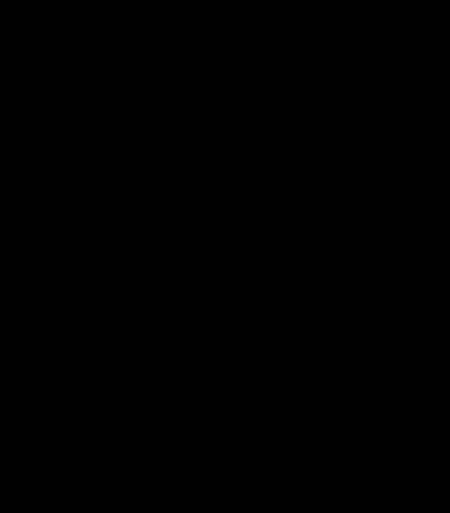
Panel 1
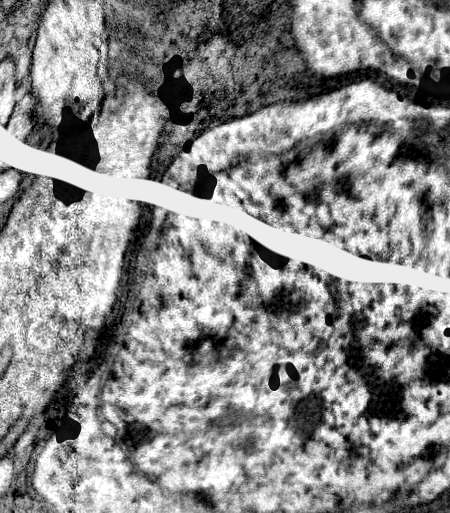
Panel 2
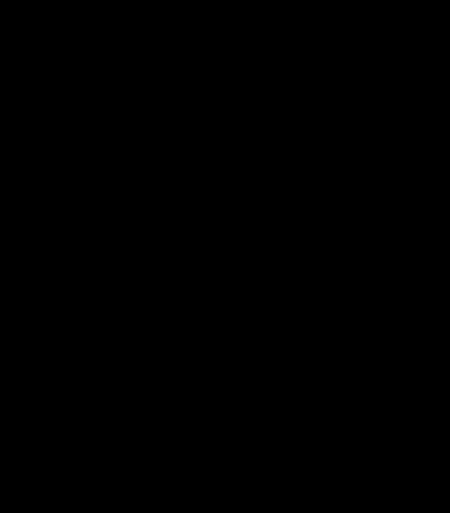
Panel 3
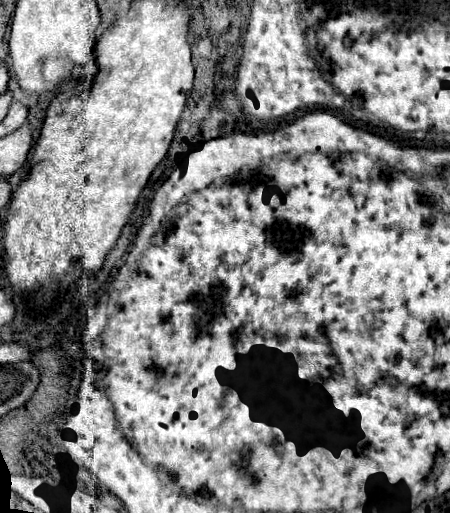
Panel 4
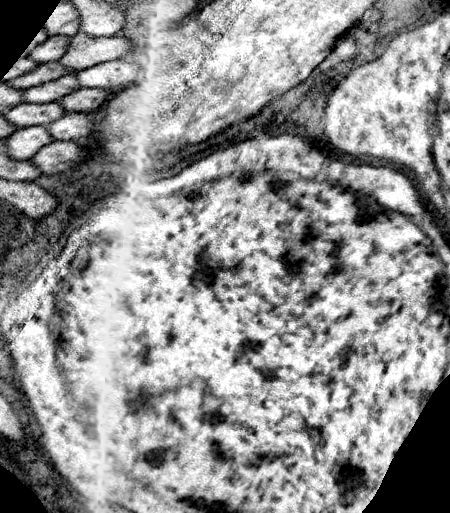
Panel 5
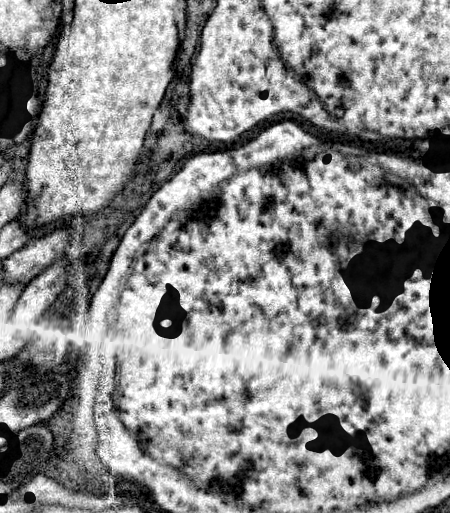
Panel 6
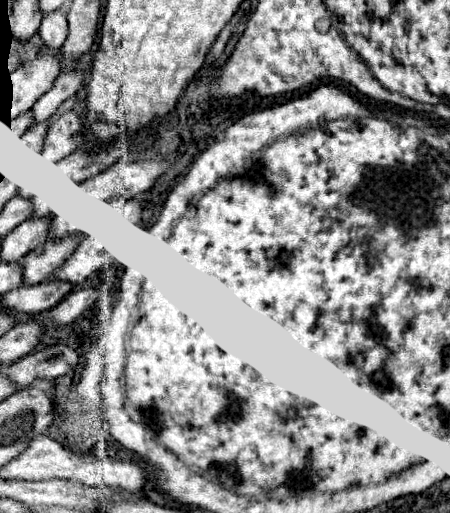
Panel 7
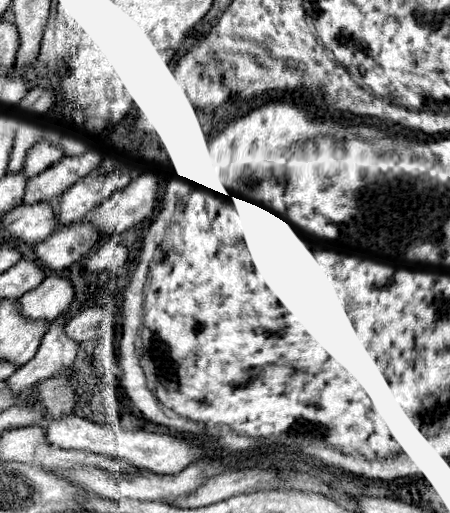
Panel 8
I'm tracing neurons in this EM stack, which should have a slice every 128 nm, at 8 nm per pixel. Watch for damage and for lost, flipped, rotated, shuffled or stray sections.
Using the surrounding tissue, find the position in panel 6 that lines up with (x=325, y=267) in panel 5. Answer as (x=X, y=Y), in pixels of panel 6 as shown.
(x=301, y=234)

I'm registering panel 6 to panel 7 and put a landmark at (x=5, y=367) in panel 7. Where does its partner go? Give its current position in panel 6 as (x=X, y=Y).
(x=4, y=398)

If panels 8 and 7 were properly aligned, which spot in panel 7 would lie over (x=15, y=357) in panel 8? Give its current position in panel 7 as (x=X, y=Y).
(x=5, y=381)

